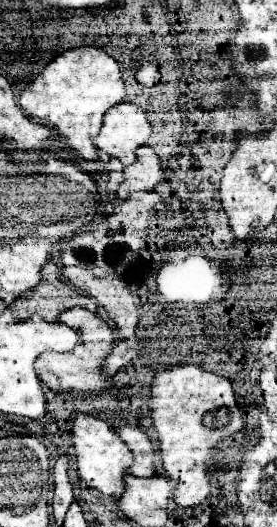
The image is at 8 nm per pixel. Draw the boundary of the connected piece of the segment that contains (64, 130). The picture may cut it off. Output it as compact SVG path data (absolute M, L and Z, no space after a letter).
M76 47L64 51L42 69L42 73L20 93L20 107L30 119L46 121L46 125L54 127L66 139L66 147L74 149L78 157L96 161L98 149L94 137L102 127L104 113L122 103L124 95L126 85L122 65L104 49Z

